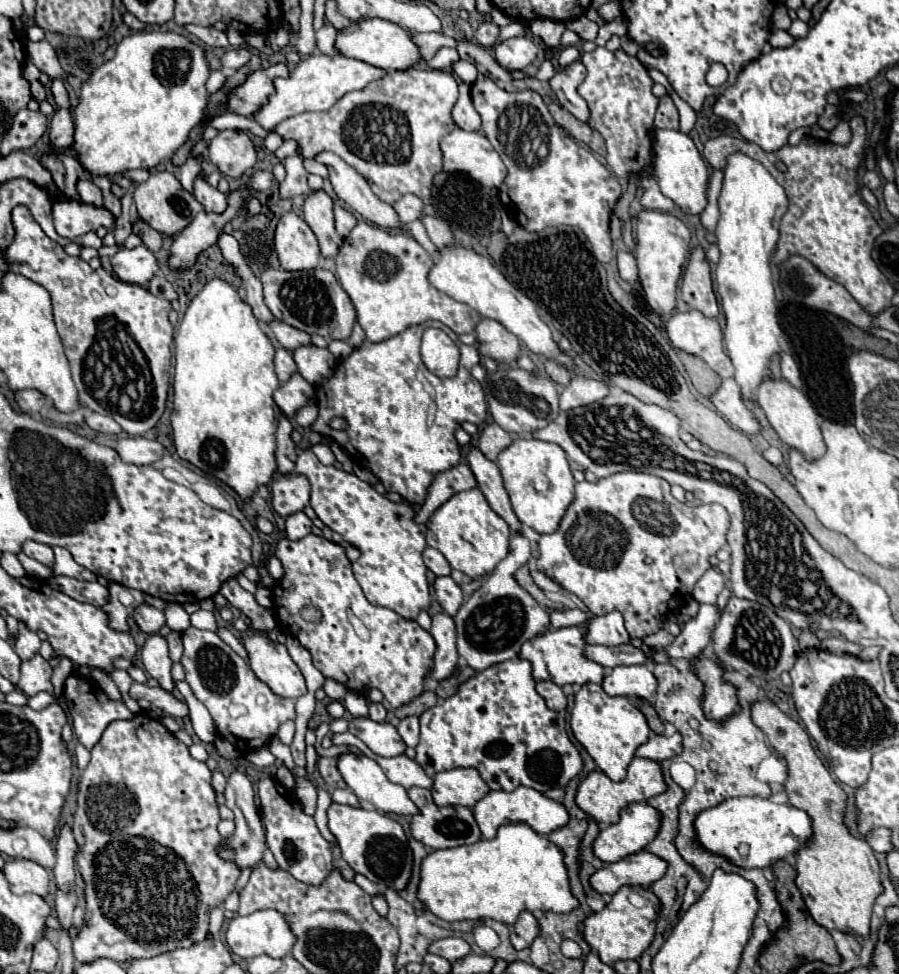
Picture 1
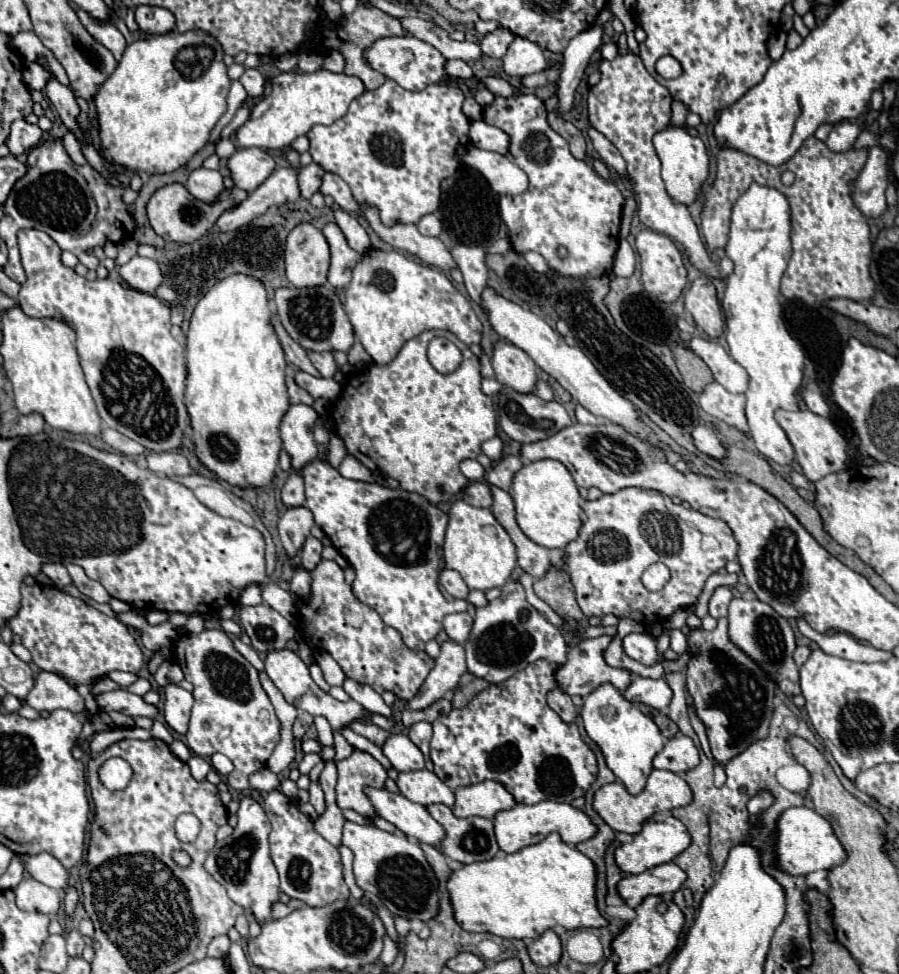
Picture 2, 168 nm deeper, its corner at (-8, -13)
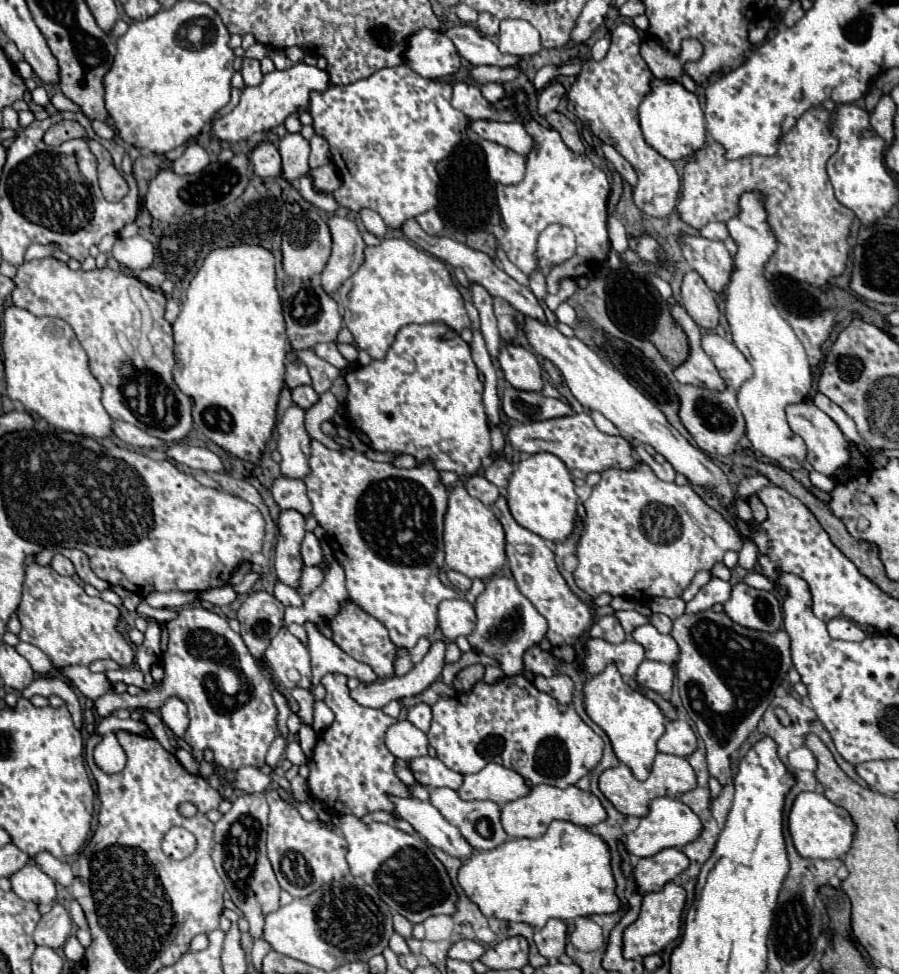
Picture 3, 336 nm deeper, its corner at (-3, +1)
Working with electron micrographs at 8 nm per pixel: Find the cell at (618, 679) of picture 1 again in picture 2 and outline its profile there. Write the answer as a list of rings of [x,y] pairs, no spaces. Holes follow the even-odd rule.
[[[634,677],[632,685],[624,691],[624,697],[632,703],[644,703],[654,709],[666,709],[672,701],[672,689],[668,687],[666,679],[646,679],[646,677]]]

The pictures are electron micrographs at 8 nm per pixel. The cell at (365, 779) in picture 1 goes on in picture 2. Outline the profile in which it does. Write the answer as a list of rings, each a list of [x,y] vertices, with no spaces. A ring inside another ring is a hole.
[[[368,787],[366,795],[370,797],[376,813],[382,819],[394,823],[404,835],[432,847],[438,847],[442,843],[446,831],[438,821],[434,821],[424,805],[412,803],[404,795],[390,793],[388,789]]]

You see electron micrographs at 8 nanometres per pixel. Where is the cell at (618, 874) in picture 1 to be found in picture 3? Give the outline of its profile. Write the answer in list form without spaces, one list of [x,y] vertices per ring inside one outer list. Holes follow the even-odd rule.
[[[663,849],[655,857],[639,859],[633,869],[633,879],[641,895],[649,891],[661,891],[665,883],[673,881],[681,871],[689,867],[689,859],[679,849]]]

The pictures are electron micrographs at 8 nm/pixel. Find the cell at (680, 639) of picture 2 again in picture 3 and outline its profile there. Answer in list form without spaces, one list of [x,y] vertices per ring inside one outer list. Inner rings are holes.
[[[661,613],[653,615],[651,623],[657,627],[659,633],[671,633],[671,629],[673,629],[673,621],[667,615],[661,615]]]

